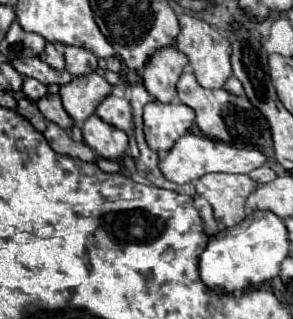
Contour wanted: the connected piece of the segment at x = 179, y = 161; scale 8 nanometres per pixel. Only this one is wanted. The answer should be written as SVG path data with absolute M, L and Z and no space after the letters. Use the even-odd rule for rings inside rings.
M186 133L184 137L180 137L176 141L176 145L170 149L168 157L164 157L160 161L160 171L164 173L164 177L172 183L190 183L194 179L200 179L206 173L250 173L252 169L262 167L268 161L268 157L258 151L258 149L236 149L228 143L222 141L214 141L208 137L200 137L194 133Z

